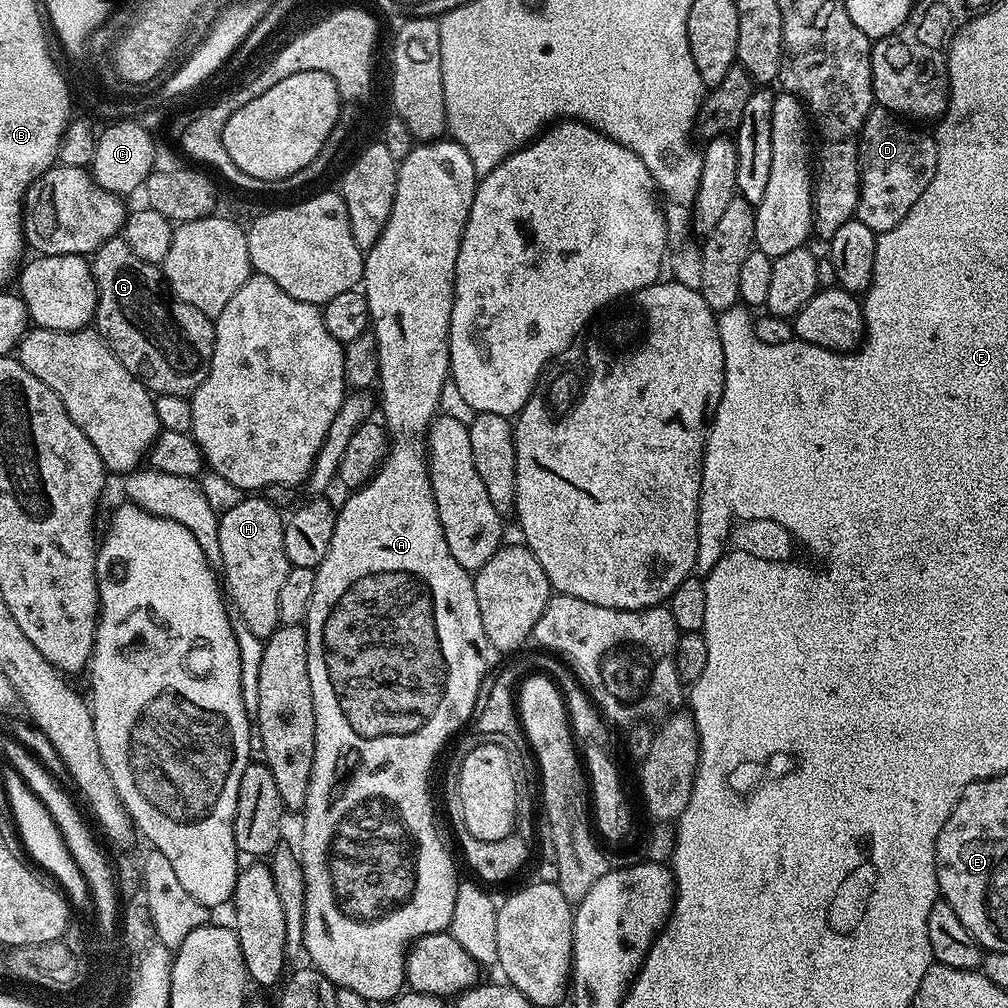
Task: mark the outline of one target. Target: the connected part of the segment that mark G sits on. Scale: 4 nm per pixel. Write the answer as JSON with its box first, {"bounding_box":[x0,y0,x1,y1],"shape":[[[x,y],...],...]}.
{"bounding_box":[90,235,216,397],"shape":[[[123,235],[112,237],[96,249],[90,263],[96,283],[94,328],[110,346],[118,362],[122,362],[122,366],[126,366],[126,370],[130,370],[130,374],[134,374],[134,378],[143,382],[148,391],[156,396],[174,394],[191,397],[196,388],[202,386],[210,370],[216,341],[213,317],[202,314],[202,310],[194,310],[194,306],[189,304],[183,305],[184,316],[176,316],[177,305],[166,287],[161,269],[150,262],[142,262],[142,258],[126,246]]]}

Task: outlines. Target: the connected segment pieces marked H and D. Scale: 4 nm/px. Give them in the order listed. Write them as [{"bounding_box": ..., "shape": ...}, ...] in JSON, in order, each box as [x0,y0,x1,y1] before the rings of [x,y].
[{"bounding_box":[219,494,290,638],"shape":[[[248,494],[242,502],[238,502],[238,506],[234,506],[234,510],[222,513],[219,522],[220,568],[231,607],[239,623],[247,626],[256,636],[267,638],[281,625],[278,594],[282,591],[290,567],[284,553],[285,517],[281,509],[264,500],[263,495]]]},{"bounding_box":[855,106,938,234],"shape":[[[874,106],[862,126],[858,143],[860,146],[860,197],[856,207],[855,219],[861,220],[870,230],[877,234],[894,230],[906,214],[926,194],[926,186],[930,186],[930,178],[934,178],[934,170],[938,166],[938,150],[936,149],[936,137],[924,132],[919,132],[919,127],[905,122],[895,112],[885,108]]]}]

